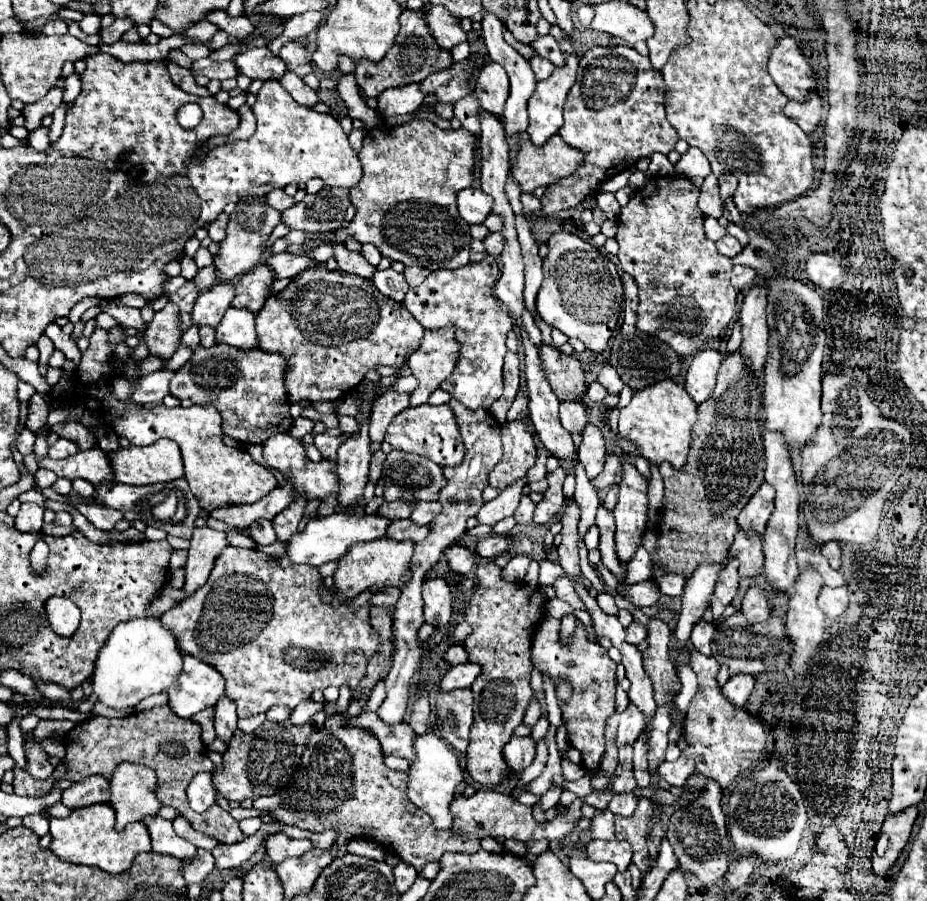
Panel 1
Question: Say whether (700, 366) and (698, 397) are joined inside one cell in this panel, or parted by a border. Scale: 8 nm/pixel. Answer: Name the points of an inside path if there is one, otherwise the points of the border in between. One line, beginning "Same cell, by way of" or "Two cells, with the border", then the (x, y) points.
Same cell, by way of (699, 395)

